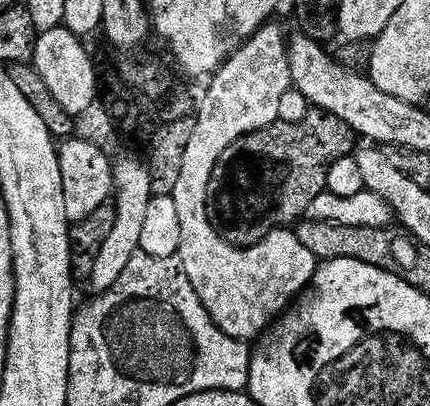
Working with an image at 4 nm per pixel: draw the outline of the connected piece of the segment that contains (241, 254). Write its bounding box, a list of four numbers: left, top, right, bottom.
[172,22,320,341]

